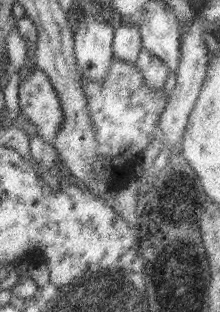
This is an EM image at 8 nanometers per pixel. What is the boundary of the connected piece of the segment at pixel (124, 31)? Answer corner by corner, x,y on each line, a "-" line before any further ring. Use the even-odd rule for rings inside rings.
118,23
114,28
113,54
114,59
121,63
136,65
142,49
140,29
136,25

